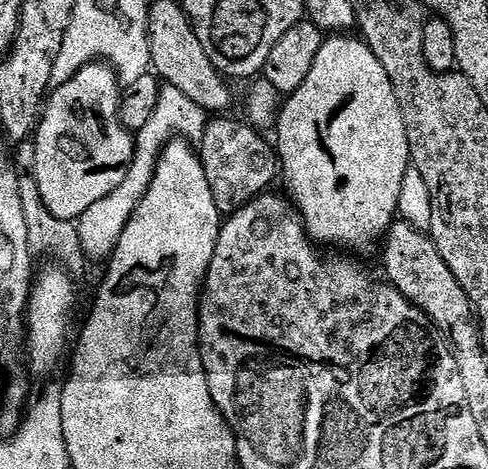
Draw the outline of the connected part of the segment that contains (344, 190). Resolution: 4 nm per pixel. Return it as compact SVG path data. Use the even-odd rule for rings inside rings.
M331 35L324 40L313 63L313 71L309 71L309 79L282 102L278 133L281 173L284 178L287 176L285 193L299 210L308 236L314 242L351 255L364 255L374 249L376 252L377 246L386 238L387 230L397 220L401 183L405 183L411 165L411 152L393 83L389 83L381 59L373 55L366 41L355 35Z

